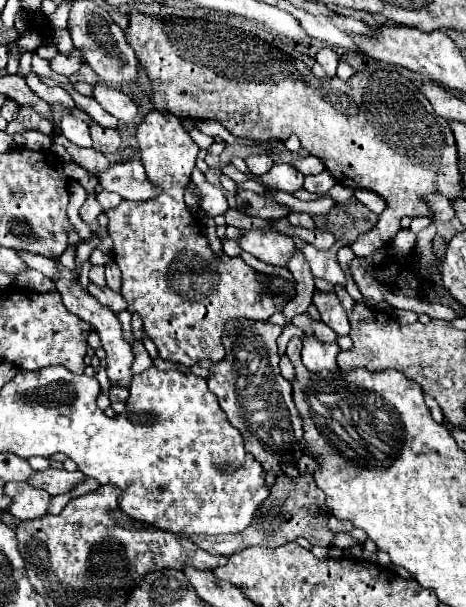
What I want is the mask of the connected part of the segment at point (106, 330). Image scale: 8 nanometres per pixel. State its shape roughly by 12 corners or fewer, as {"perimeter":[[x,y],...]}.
{"perimeter":[[53,257],[55,289],[69,313],[101,337],[107,375],[129,387],[133,353],[113,311],[81,289],[73,273]]}

